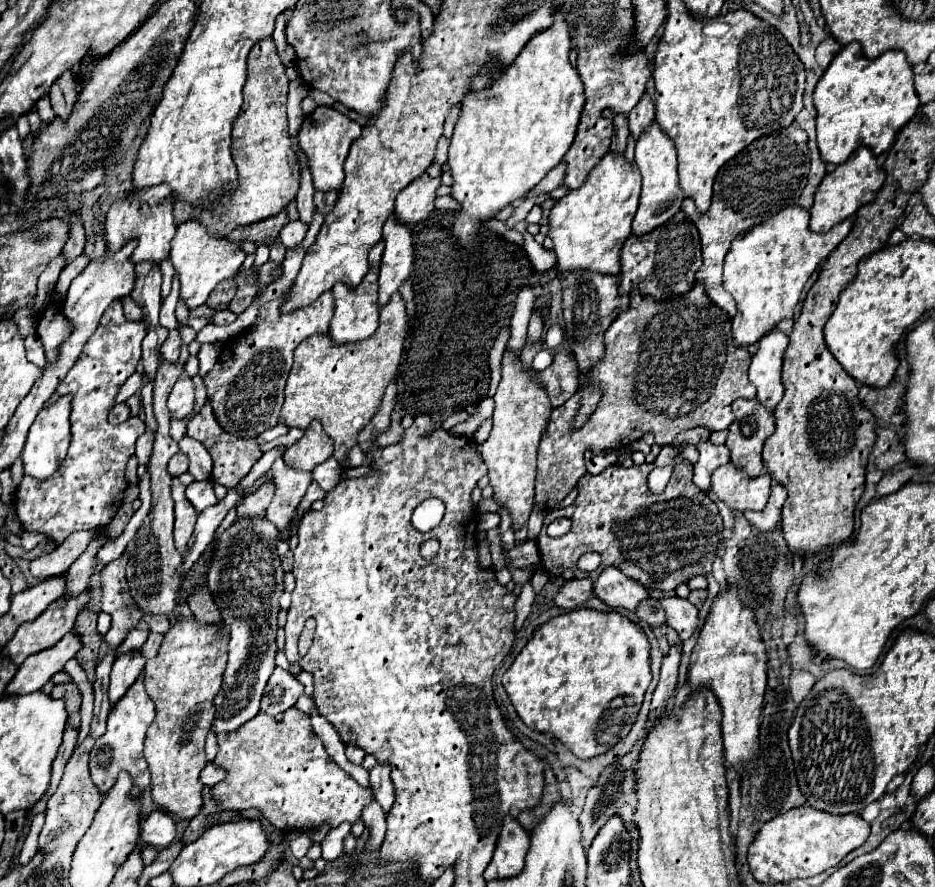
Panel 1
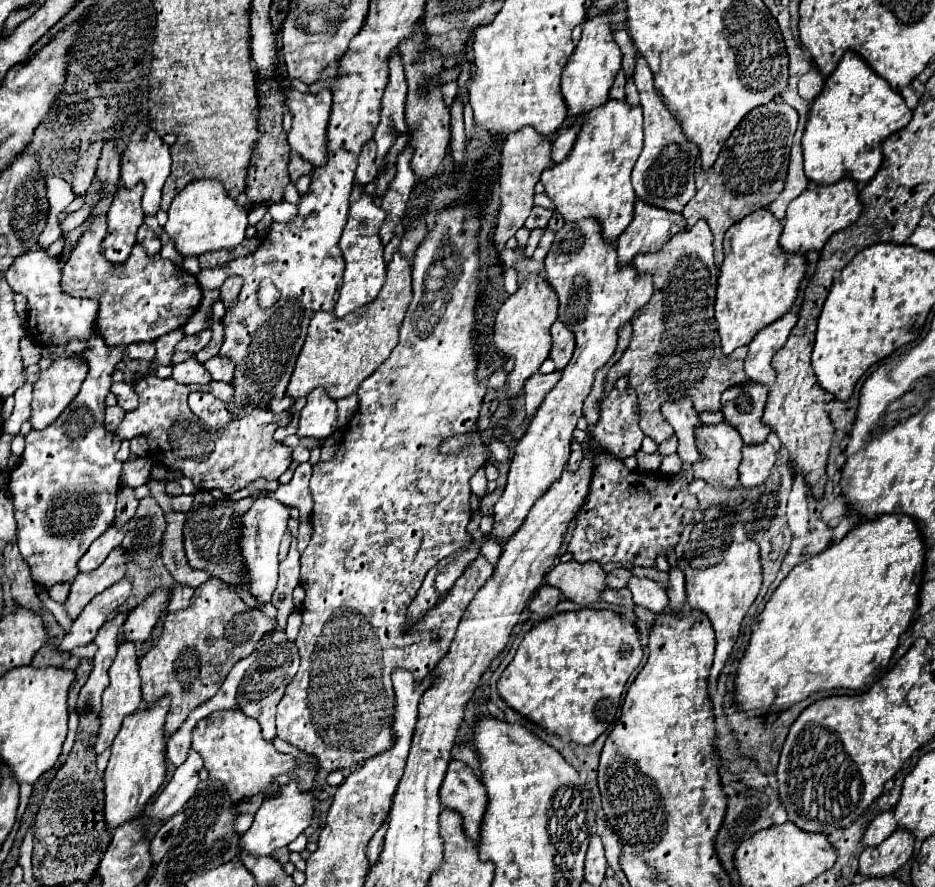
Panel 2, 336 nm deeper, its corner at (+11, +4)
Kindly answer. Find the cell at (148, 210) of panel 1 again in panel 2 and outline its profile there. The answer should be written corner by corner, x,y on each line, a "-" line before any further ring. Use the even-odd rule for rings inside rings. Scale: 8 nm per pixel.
143,119
135,131
133,137
127,143
127,149
123,153
121,159
121,179
123,179
123,187
131,189
135,187
135,183
143,181
145,183
145,193
143,193
143,211
145,215
155,215
159,209
159,201
161,201
161,189
163,183
167,181
171,173
171,155
169,155
169,145
163,143
163,139
151,129
149,119

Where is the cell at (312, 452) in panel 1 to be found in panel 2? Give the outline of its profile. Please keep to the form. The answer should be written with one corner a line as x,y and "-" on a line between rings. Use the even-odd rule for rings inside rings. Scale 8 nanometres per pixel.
317,387
307,395
307,405
299,419
299,437
327,439
337,423
337,403
329,397
327,389

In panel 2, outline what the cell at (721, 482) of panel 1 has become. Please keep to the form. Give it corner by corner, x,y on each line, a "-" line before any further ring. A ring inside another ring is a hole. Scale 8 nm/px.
725,421
717,425
699,425
695,429
695,441
701,455
701,459
693,463
695,477
705,479
709,485
735,487
739,483
737,467
743,447
739,431

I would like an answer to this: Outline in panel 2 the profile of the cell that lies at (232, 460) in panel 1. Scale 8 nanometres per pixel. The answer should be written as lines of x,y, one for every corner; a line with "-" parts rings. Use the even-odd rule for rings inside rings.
141,375
133,389
139,395
139,407
125,413
125,419
117,427
115,435
119,439
145,435
149,443
149,457
159,465
181,471
193,481
195,487
221,489
225,495
231,495
259,477
279,479
293,461
293,449
273,439
273,433
279,427
283,415
273,415
269,407
245,407
243,415
235,417
223,429
205,427
187,407
187,397
191,391
233,393
231,383
211,381
207,385
181,385
173,379

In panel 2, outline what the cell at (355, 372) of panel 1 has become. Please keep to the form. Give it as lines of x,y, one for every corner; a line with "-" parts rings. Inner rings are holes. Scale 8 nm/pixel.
397,251
387,265
387,281
379,295
369,303
345,317
319,311
309,323
307,341
297,357
287,393
297,399
311,389
325,385
333,399
349,397
357,391
363,379
367,379
399,343
399,327
411,301
411,263

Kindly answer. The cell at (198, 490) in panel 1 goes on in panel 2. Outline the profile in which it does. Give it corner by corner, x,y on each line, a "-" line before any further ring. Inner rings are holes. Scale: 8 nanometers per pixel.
301,463
295,469
295,475
291,483
279,485
279,489
267,493
264,497
273,497
281,501
287,507
295,507
303,519
309,519
311,509
313,509
313,499
309,491
309,479
311,479
311,463

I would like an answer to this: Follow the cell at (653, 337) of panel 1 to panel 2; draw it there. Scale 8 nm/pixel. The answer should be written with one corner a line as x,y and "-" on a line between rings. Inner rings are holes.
701,219
691,229
683,229
673,235
659,251
655,253
639,253
633,259
635,269
643,269
653,275
655,279
655,293
645,307
641,307
633,315
633,339
629,349
623,357
611,367
607,373
605,387
613,387
621,375
629,375
629,385
635,389
639,397
639,411
641,411
641,431
651,437
655,443
663,443
665,439
673,437
673,429
665,423
659,407
661,403
669,401
671,393
673,399
681,395
689,395
697,411
703,409
719,409
721,393
733,385
741,385
747,381
743,371
743,361
747,357
747,347
733,351
733,355
725,355
721,351
719,335
717,335
717,321
713,317
713,303
715,303
715,283
717,283
717,267
713,261
713,235
709,225

